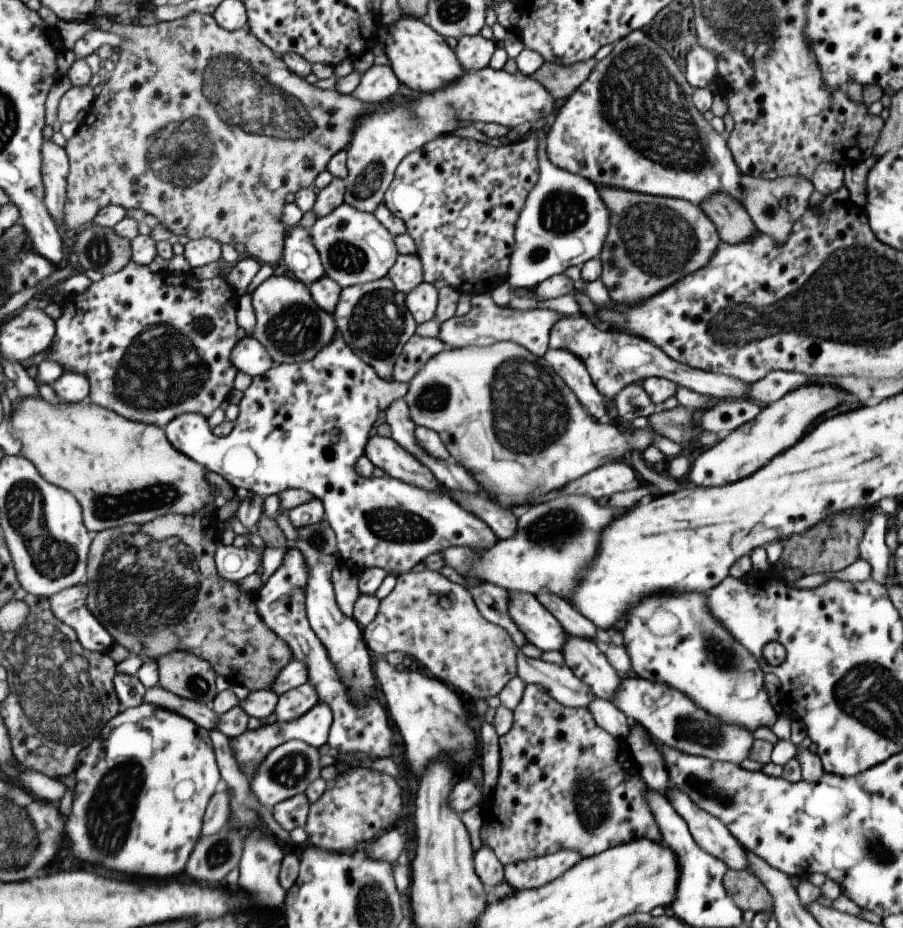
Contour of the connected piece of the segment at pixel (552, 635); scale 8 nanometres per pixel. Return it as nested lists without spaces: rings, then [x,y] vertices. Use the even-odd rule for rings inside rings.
[[[507,591],[507,610],[527,643],[541,652],[561,652],[566,634],[561,624],[530,593]]]

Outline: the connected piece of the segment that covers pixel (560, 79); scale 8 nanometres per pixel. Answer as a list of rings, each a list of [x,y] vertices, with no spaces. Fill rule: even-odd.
[[[595,58],[583,60],[570,66],[560,66],[555,62],[544,62],[531,78],[539,82],[554,99],[567,98],[580,86],[595,67]]]

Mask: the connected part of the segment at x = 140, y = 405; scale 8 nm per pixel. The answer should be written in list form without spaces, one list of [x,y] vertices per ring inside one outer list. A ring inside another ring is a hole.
[[[127,262],[122,270],[111,275],[102,275],[97,282],[91,282],[87,290],[76,295],[67,295],[60,302],[61,315],[54,320],[55,334],[51,344],[47,348],[46,360],[57,362],[65,372],[81,374],[87,378],[90,383],[88,400],[90,403],[99,407],[111,410],[118,416],[129,420],[130,422],[144,423],[145,425],[157,426],[163,428],[173,418],[179,414],[197,413],[207,419],[221,404],[227,399],[233,389],[235,374],[237,368],[231,364],[231,350],[237,344],[236,336],[236,303],[238,296],[226,282],[225,277],[215,276],[211,279],[199,279],[195,276],[185,276],[170,274],[168,272],[153,274],[149,271],[148,266]]]

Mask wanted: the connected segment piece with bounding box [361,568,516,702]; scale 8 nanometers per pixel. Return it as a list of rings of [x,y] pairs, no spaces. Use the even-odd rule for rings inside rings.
[[[424,568],[421,572],[396,575],[395,587],[385,598],[379,600],[375,618],[361,628],[361,638],[368,650],[375,654],[400,652],[413,656],[435,679],[453,688],[465,701],[484,700],[497,695],[507,682],[516,676],[515,644],[509,634],[497,624],[481,617],[468,590],[463,585],[453,584],[438,571]]]

